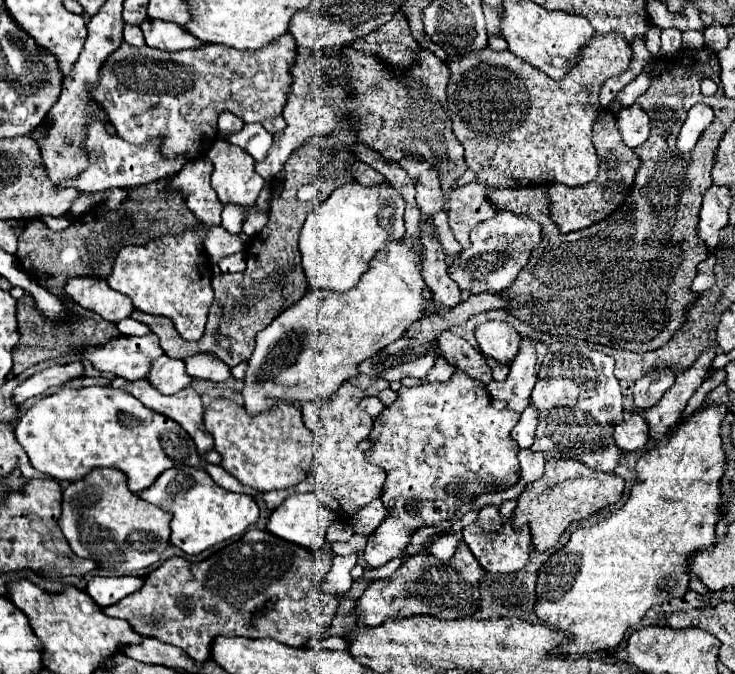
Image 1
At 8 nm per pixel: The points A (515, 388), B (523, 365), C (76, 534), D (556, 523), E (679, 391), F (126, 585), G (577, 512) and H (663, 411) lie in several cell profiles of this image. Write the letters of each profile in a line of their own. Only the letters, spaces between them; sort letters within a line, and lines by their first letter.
A B
C
D G
E H
F

